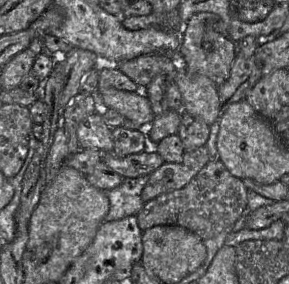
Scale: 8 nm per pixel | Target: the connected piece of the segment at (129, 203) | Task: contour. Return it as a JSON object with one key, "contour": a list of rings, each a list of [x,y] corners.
{"contour":[[[149,175],[124,178],[116,188],[104,191],[109,199],[109,211],[104,221],[115,221],[137,215],[145,204],[142,200],[142,191],[148,180]]]}

